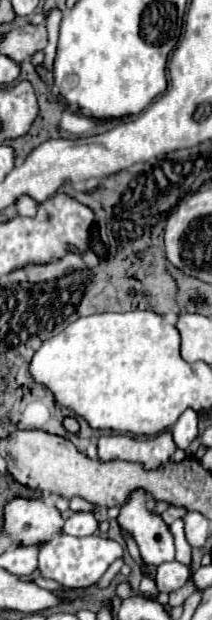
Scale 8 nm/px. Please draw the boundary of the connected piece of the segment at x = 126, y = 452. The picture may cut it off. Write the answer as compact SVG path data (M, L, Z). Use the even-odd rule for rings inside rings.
M163 431L151 439L133 439L129 435L107 435L99 437L99 459L101 461L135 461L145 469L155 469L171 459L175 453L175 441L171 431Z

